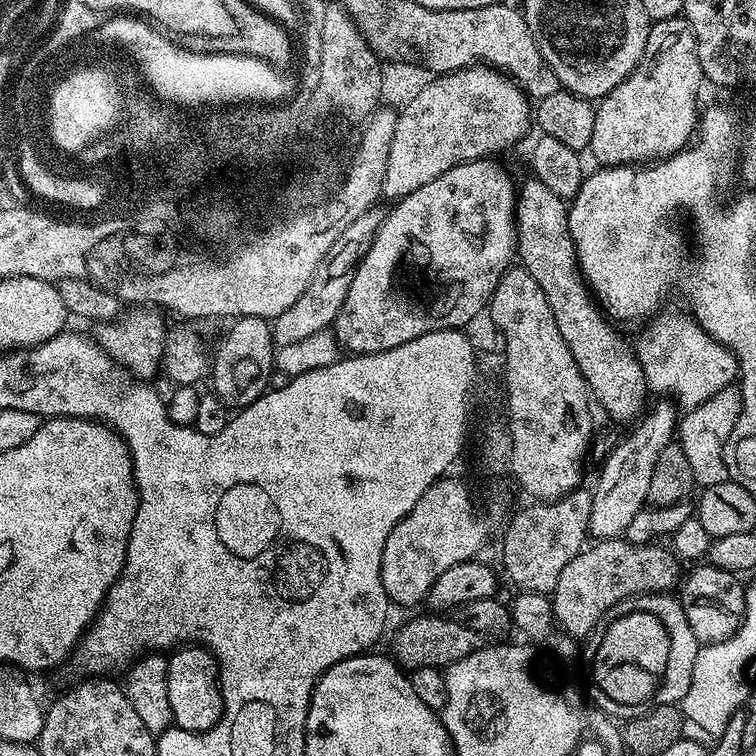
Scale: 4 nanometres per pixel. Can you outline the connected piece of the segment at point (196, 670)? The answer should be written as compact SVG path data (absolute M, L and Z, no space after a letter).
M180 646L168 659L167 690L169 691L170 708L174 713L173 725L187 732L205 732L214 727L224 713L224 696L220 692L218 665L216 657L203 646Z

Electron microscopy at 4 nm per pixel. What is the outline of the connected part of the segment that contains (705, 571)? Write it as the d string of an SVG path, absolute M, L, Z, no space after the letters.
M709 562L700 565L701 568L696 568L689 576L687 573L683 577L678 588L678 599L686 614L686 622L690 622L690 630L694 630L701 645L706 645L722 642L730 634L734 634L734 630L738 630L740 619L744 617L745 585L735 572L716 568Z

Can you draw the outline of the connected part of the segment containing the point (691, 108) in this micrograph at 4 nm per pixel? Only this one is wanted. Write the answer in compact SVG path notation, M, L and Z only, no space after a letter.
M683 15L655 21L648 30L643 61L610 95L596 104L594 134L587 146L587 151L597 160L595 163L600 166L644 166L687 148L698 128L696 103L700 100L703 80L694 34Z

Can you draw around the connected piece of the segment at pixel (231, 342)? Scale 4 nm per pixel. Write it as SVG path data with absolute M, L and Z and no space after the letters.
M241 316L231 321L232 329L216 348L216 356L210 360L210 380L216 396L232 410L250 406L265 392L269 391L274 371L274 345L272 325L262 318Z

